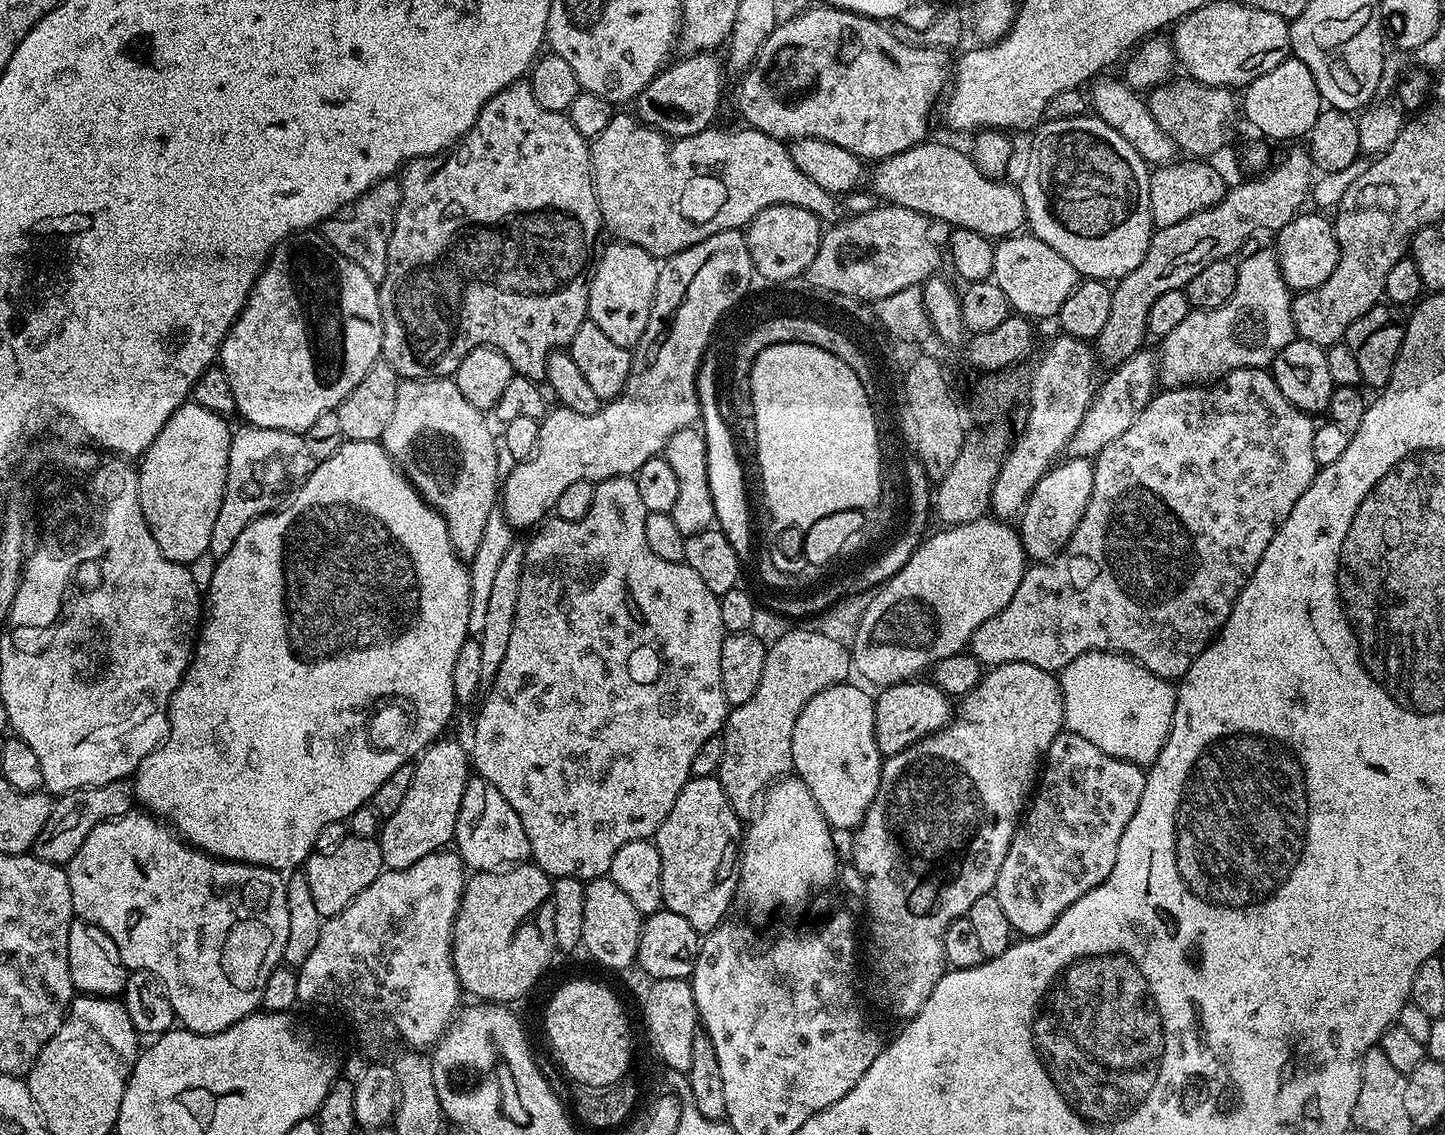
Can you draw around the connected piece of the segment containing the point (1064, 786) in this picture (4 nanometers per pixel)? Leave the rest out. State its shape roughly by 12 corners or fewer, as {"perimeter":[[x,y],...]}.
{"perimeter":[[1050,742],[994,895],[1024,934],[1114,870],[1146,772]]}

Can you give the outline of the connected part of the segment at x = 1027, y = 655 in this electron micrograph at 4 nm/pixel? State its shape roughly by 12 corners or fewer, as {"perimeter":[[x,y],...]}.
{"perimeter":[[1268,368],[1157,391],[984,666],[1179,681],[1318,465]]}

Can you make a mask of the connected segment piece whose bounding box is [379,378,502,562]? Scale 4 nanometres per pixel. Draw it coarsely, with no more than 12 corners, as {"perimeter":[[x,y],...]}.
{"perimeter":[[455,379],[401,380],[379,438],[471,562],[498,436]]}

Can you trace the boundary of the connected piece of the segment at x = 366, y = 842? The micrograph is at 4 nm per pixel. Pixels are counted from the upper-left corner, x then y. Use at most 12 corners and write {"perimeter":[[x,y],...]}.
{"perimeter":[[348,836],[302,871],[322,918],[384,868],[379,839]]}

